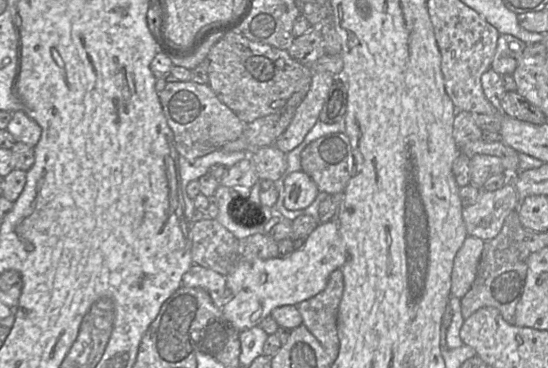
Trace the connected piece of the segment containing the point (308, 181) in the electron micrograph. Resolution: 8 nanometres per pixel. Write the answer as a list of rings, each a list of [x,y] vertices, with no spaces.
[[[302,170],[291,173],[286,178],[284,186],[284,206],[288,210],[305,209],[319,195],[315,182]]]

